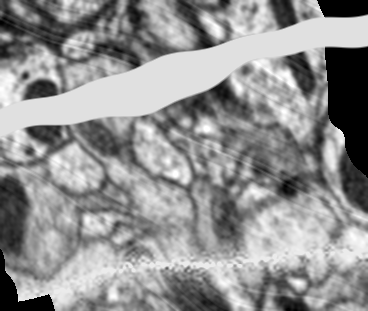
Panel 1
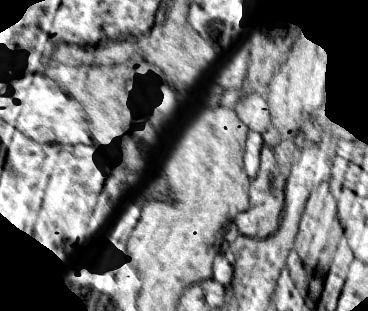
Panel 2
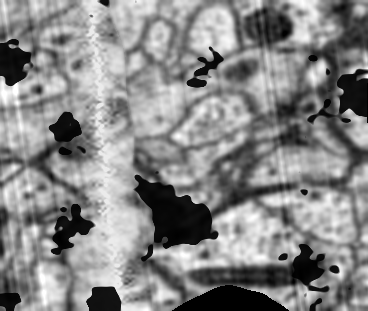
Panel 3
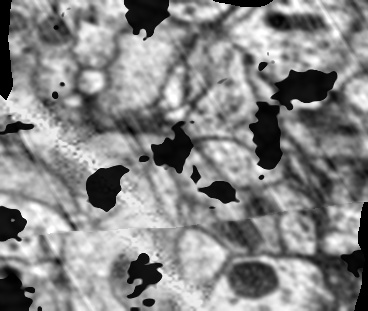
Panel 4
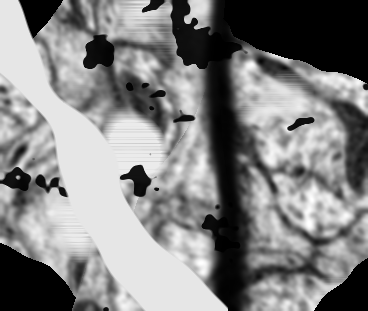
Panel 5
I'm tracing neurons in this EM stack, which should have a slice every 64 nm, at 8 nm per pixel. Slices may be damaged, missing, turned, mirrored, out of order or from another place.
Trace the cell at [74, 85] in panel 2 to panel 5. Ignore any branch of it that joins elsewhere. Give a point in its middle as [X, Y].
[268, 225]

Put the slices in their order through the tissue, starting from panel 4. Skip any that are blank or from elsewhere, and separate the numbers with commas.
4, 1, 3, 5, 2

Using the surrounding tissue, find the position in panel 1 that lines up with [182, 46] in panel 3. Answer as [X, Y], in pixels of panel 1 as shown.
[97, 201]

